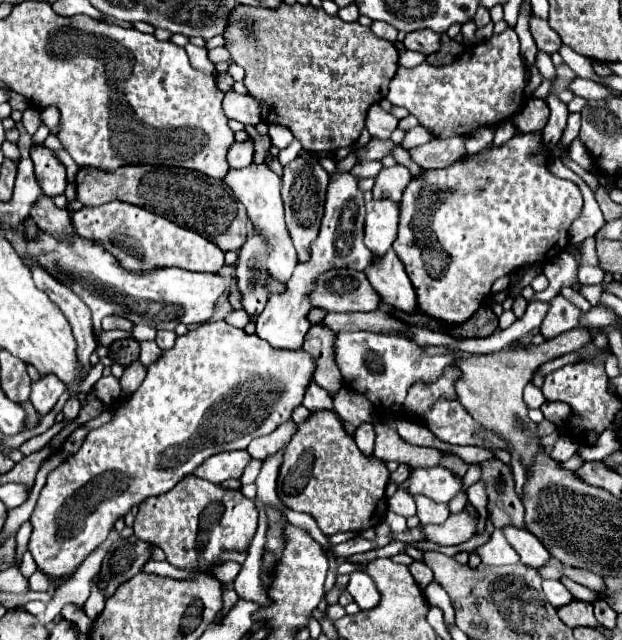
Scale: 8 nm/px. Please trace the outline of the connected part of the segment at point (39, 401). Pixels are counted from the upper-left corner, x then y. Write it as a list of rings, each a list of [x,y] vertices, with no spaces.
[[[41,375],[39,381],[31,383],[31,403],[33,407],[37,407],[37,411],[41,415],[49,413],[53,409],[53,405],[57,403],[57,399],[63,395],[65,391],[65,383],[61,383],[61,379],[57,379],[55,375]]]

